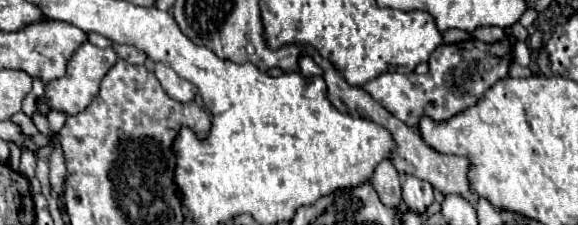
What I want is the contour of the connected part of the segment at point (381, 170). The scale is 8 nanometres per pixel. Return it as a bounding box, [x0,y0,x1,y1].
[370,159,402,207]

